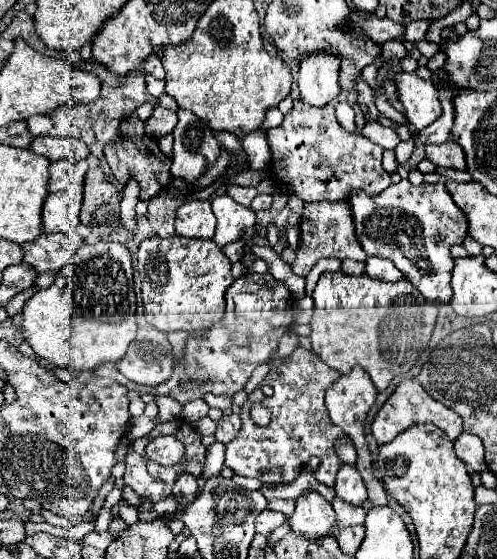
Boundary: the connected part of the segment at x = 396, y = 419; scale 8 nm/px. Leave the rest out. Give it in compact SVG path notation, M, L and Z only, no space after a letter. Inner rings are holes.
M403 379L399 383L399 387L395 389L395 393L387 399L387 403L379 409L379 413L375 415L373 423L371 423L371 433L375 437L375 441L379 445L385 445L389 441L393 441L399 433L403 433L405 429L409 429L411 425L417 425L417 423L433 423L437 425L439 429L443 429L451 441L455 441L461 433L463 433L463 421L461 417L447 409L443 403L435 401L421 385L417 379Z

